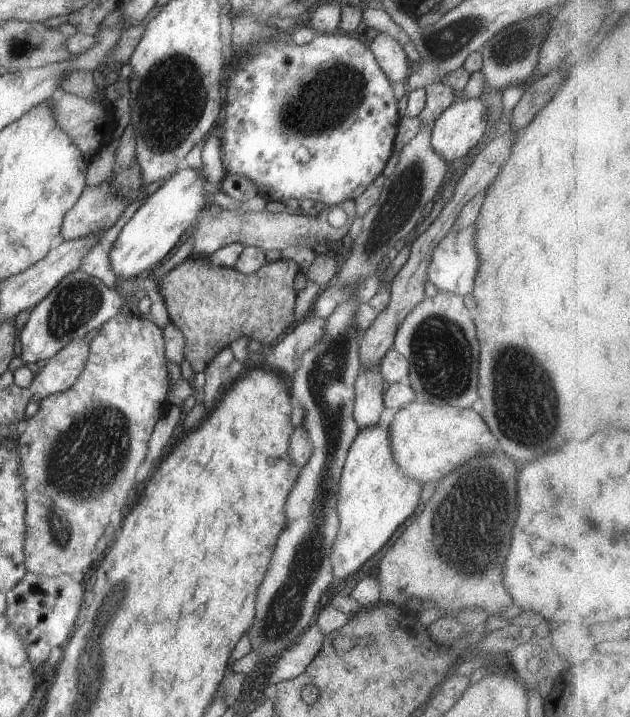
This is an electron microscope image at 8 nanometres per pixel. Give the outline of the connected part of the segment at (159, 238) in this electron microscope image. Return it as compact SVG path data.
M182 166L143 201L142 206L128 220L128 224L122 228L110 250L110 266L119 280L131 280L147 275L174 250L182 234L198 222L200 212L208 208L208 190L204 186L206 178L203 172Z

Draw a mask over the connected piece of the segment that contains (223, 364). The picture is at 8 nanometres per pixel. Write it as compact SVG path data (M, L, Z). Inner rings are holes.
M230 347L223 348L208 362L208 366L203 370L206 384L204 390L202 390L200 400L204 402L208 411L212 410L216 398L220 398L228 366L234 359Z

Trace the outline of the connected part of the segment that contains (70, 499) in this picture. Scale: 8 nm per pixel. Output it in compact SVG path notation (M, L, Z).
M116 314L108 322L101 324L100 334L90 342L90 356L86 360L84 372L80 378L71 384L64 392L46 396L39 401L39 409L31 418L25 418L18 434L17 442L20 446L20 474L22 474L22 486L26 492L26 540L24 543L25 568L27 572L48 577L61 577L62 575L72 577L73 575L86 573L94 566L96 542L104 534L104 530L110 524L112 512L119 510L124 513L126 504L134 500L132 492L136 488L136 472L140 464L144 462L148 453L148 441L158 419L168 408L167 394L169 391L169 379L167 371L167 358L165 356L165 340L163 330L156 326L147 317L124 316Z

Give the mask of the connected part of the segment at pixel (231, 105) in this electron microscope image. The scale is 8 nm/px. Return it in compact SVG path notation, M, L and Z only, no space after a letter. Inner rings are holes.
M328 33L326 36L318 34L311 42L303 46L294 42L286 42L282 37L260 42L251 51L242 54L233 60L225 74L224 101L221 119L216 124L214 134L220 138L220 158L222 166L227 173L238 174L254 182L258 193L267 201L286 202L286 200L299 200L310 198L314 202L323 202L327 206L340 206L345 201L355 201L358 196L366 192L366 188L382 176L386 162L394 152L394 140L398 134L400 114L398 112L398 100L392 90L392 82L382 72L372 51L359 39L343 35Z

